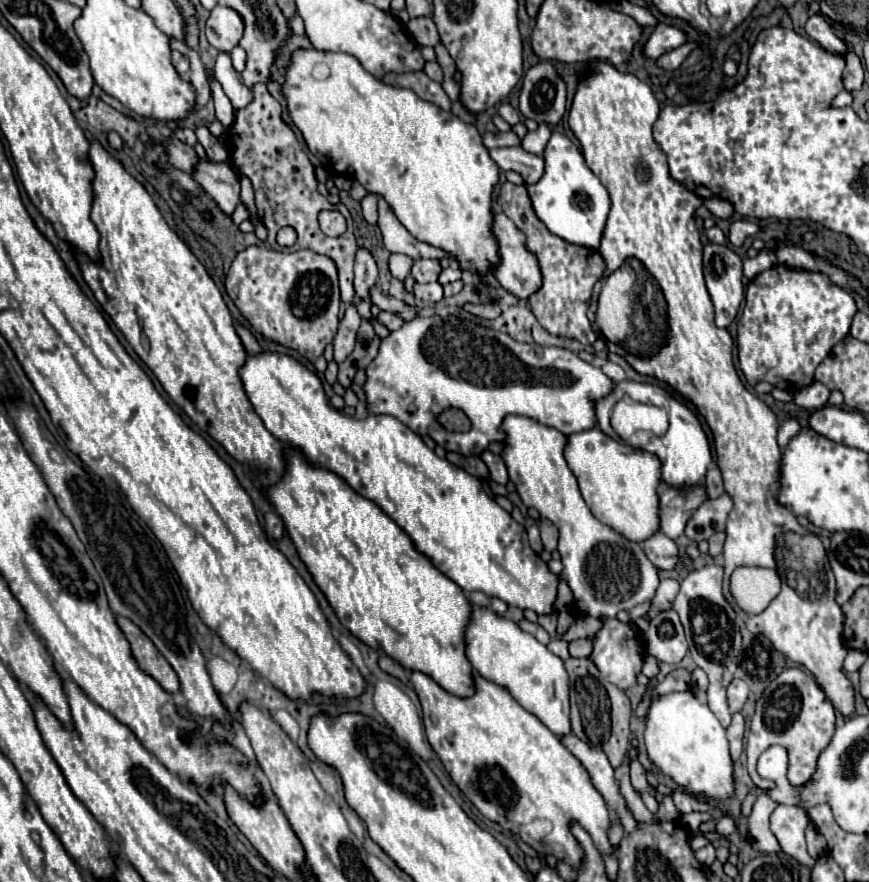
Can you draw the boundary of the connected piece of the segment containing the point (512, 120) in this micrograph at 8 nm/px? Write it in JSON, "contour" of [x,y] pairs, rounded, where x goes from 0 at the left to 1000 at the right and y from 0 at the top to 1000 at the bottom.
{"contour":[[[578,117],[575,124],[573,124],[573,128],[575,128],[589,144],[591,144],[594,139],[598,139],[598,130],[596,130],[596,126],[594,126],[591,121],[587,121],[585,117]]]}

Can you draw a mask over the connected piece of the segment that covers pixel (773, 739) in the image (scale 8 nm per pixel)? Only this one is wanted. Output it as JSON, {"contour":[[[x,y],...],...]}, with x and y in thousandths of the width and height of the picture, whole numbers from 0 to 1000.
{"contour":[[[918,756],[902,759],[877,786],[877,790],[870,795],[870,806],[863,822],[863,833],[858,840],[858,854],[861,854],[861,876],[865,885],[875,895],[891,895],[891,888],[884,883],[877,883],[870,876],[870,863],[877,851],[881,851],[886,845],[900,845],[909,856],[909,870],[907,870],[907,885],[911,890],[925,890],[932,879],[937,876],[939,861],[944,851],[953,845],[960,831],[960,802],[953,795],[948,781],[937,772],[937,768]]]}

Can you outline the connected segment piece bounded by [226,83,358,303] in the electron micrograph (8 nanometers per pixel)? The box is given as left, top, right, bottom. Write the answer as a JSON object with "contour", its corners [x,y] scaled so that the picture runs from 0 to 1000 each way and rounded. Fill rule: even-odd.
{"contour":[[[297,94],[288,99],[290,115],[283,119],[283,124],[269,126],[269,139],[265,142],[260,155],[260,169],[265,171],[265,187],[272,194],[274,201],[285,201],[292,214],[295,223],[295,237],[299,251],[308,260],[308,276],[313,282],[331,287],[343,282],[357,282],[366,289],[375,289],[387,298],[389,314],[391,314],[391,332],[394,341],[407,341],[407,289],[410,289],[410,269],[405,264],[405,251],[400,253],[400,260],[391,269],[377,269],[371,264],[366,255],[366,241],[373,237],[387,237],[366,219],[366,205],[361,198],[361,189],[354,180],[354,176],[348,171],[345,162],[341,160],[338,149],[325,137],[325,121],[322,117],[308,105],[304,94]],[[348,194],[348,203],[345,201]],[[325,257],[336,257],[343,266],[341,276],[336,280],[322,280],[318,276],[318,264]]]}

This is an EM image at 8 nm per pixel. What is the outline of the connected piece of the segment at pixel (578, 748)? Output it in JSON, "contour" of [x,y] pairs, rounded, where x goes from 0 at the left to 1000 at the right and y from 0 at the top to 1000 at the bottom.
{"contour":[[[654,833],[647,838],[649,847],[670,865],[670,870],[674,872],[674,876],[679,879],[681,890],[688,895],[688,899],[693,899],[697,913],[709,920],[709,924],[713,926],[718,942],[725,944],[732,940],[732,931],[725,924],[725,920],[720,917],[718,906],[711,899],[711,892],[707,888],[707,872],[702,867],[702,863],[697,861],[697,856],[688,849],[681,849],[679,845],[670,842],[663,833]]]}

